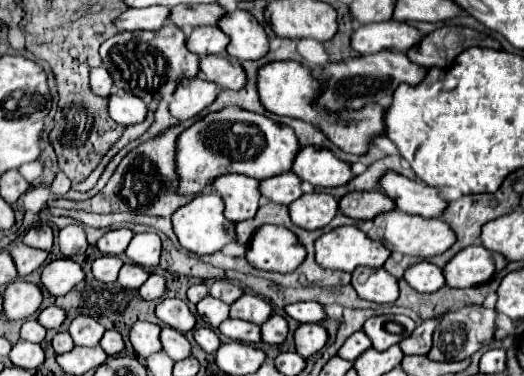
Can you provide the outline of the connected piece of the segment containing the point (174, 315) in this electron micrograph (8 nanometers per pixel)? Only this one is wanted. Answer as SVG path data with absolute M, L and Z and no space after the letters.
M162 299L156 307L156 315L164 325L182 333L192 331L196 325L196 317L190 313L188 305L182 299Z

